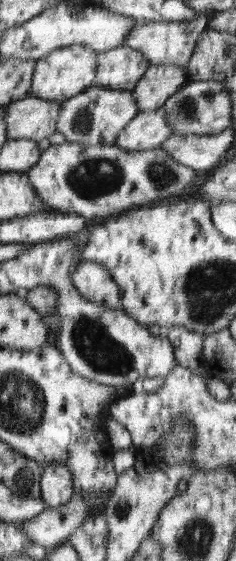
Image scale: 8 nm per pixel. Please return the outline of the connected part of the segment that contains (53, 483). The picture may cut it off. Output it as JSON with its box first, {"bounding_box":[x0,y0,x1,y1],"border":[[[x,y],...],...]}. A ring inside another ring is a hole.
{"bounding_box":[41,462,74,510],"border":[[[61,462],[52,463],[42,471],[41,497],[45,501],[45,510],[63,507],[74,495],[71,471]]]}

